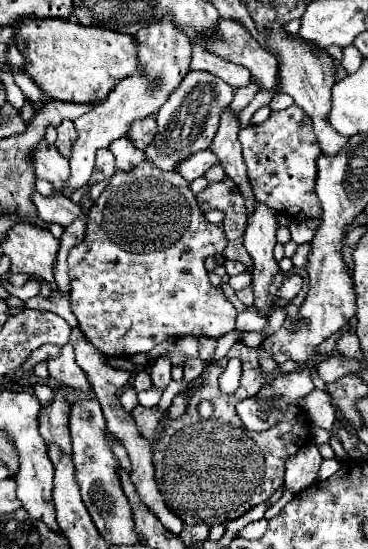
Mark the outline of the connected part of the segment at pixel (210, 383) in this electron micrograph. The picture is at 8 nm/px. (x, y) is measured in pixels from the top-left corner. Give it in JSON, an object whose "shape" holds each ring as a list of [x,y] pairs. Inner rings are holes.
{"shape":[[[237,341],[229,355],[207,365],[201,377],[203,385],[193,391],[187,413],[171,421],[169,431],[165,429],[163,439],[153,447],[155,479],[167,507],[187,525],[225,525],[257,503],[267,501],[271,493],[283,485],[287,457],[295,455],[303,443],[309,443],[313,433],[309,429],[309,419],[305,419],[305,413],[299,407],[287,407],[287,415],[281,423],[275,423],[275,427],[267,431],[258,433],[241,428],[243,424],[237,416],[235,403],[255,397],[257,391],[267,385],[259,367],[259,349],[249,349]],[[231,357],[241,359],[243,377],[237,393],[225,395],[219,391],[217,379]],[[203,399],[213,405],[213,415],[209,419],[201,419],[197,413],[197,405]],[[243,431],[247,433],[248,441],[243,441]]]}

